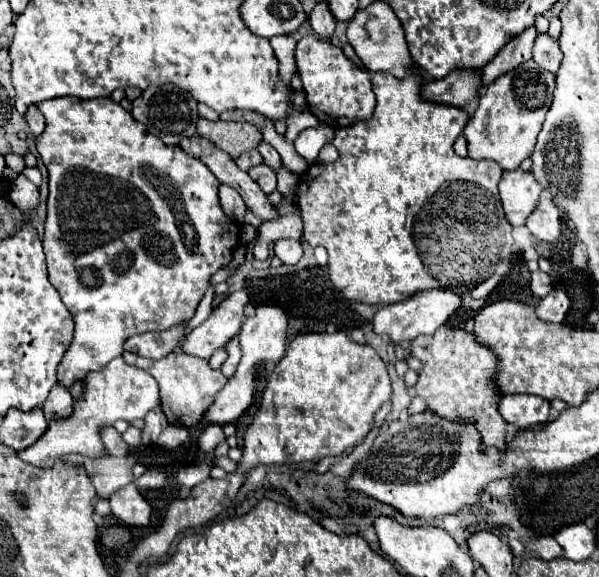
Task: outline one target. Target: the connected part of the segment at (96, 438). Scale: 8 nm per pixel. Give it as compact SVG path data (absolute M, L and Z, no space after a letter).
M114 358L98 372L88 372L84 378L82 398L74 400L72 414L66 418L52 418L48 424L48 430L42 434L42 438L32 444L32 448L26 448L24 452L18 452L22 460L28 464L50 468L54 464L54 458L64 454L82 454L86 458L104 458L108 456L100 432L104 426L112 426L116 420L132 422L138 418L144 418L152 408L160 404L158 398L158 386L148 376L148 372L130 366L124 362L124 358Z

